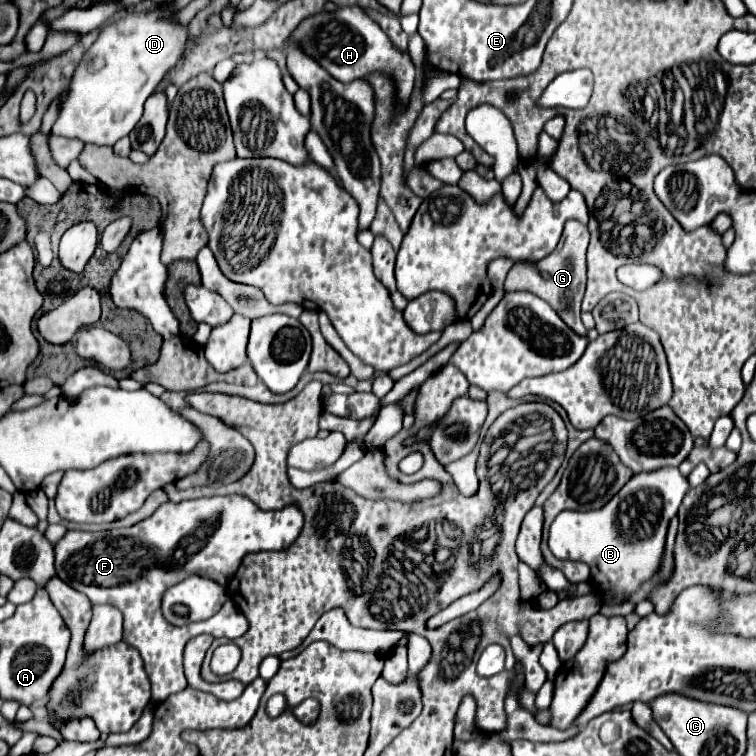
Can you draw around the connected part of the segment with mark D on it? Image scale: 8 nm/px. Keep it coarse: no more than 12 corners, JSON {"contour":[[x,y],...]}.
{"contour":[[168,7],[106,25],[52,135],[114,145],[174,67]]}

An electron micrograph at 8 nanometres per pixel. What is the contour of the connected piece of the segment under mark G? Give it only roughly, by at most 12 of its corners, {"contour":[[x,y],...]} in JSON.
{"contour":[[567,220],[558,247],[516,263],[506,291],[550,303],[578,335],[588,229]]}

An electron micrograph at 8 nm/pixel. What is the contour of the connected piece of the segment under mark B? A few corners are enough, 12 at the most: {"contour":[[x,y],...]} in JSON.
{"contour":[[638,473],[604,507],[562,511],[548,547],[588,564],[606,605],[660,571],[688,489]]}

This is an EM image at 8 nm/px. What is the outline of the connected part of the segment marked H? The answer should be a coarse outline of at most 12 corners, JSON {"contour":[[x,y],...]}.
{"contour":[[362,7],[302,19],[308,57],[350,83],[390,71],[408,101],[416,69]]}

